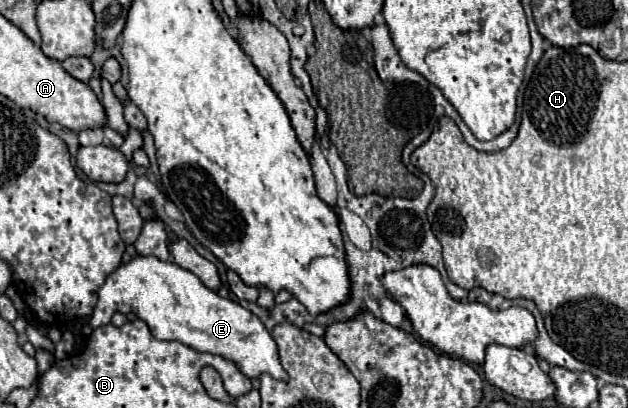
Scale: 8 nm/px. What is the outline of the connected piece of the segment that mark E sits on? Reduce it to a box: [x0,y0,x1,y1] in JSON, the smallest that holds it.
[90,257,288,379]

